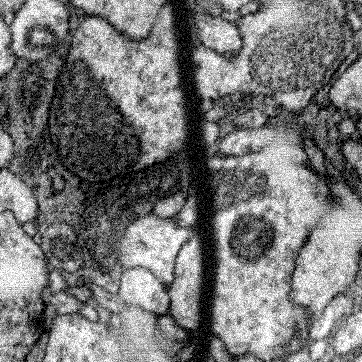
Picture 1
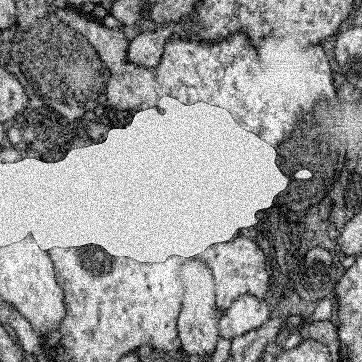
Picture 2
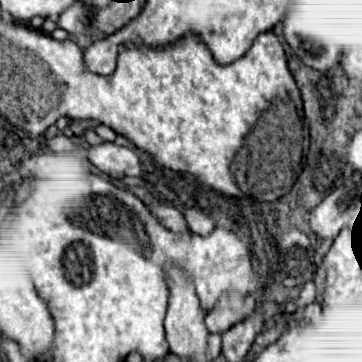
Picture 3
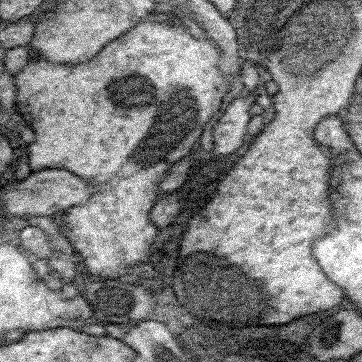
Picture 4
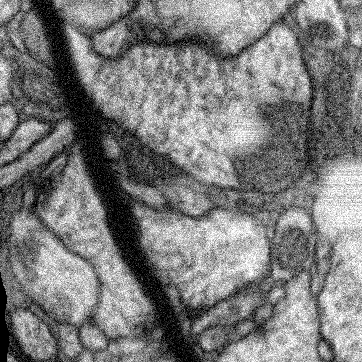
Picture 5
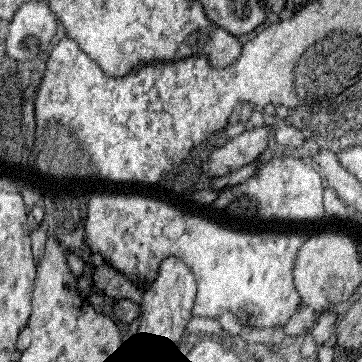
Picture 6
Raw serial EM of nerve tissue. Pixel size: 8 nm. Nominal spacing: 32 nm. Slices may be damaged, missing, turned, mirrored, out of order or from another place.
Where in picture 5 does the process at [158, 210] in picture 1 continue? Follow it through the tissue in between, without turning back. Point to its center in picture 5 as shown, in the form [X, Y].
[197, 204]

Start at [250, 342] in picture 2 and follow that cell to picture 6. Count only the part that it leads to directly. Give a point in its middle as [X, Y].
[126, 312]

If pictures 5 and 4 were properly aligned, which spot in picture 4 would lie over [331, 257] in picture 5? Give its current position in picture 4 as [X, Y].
[105, 338]

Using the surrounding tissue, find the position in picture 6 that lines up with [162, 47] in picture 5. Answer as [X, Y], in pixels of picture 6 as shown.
[177, 61]

